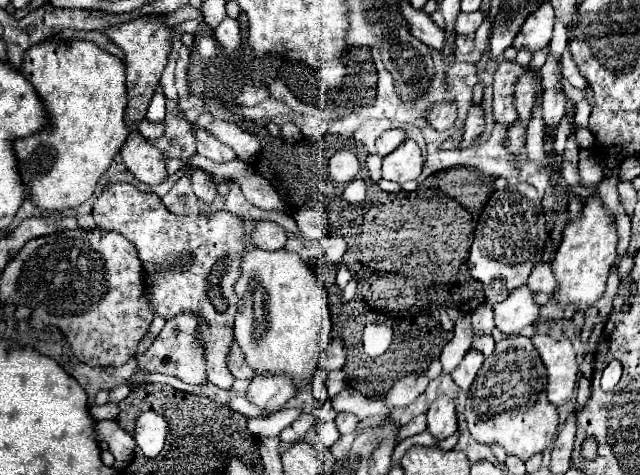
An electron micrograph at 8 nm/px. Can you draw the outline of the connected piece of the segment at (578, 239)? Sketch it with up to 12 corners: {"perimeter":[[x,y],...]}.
{"perimeter":[[594,194],[564,228],[552,298],[584,326],[616,260],[612,214]]}

